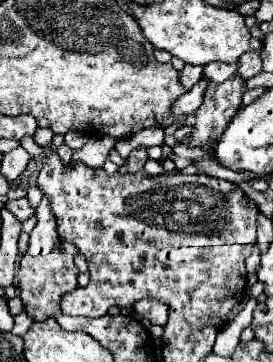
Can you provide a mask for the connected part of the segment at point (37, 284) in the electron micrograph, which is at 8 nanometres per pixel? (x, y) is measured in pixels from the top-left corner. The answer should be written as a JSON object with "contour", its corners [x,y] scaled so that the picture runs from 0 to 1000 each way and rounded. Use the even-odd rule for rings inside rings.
{"contour":[[[212,680],[168,702],[168,707],[110,707],[88,702],[73,718],[73,751],[66,751],[66,796],[73,796],[73,823],[88,834],[88,856],[117,884],[168,884],[183,878],[183,867],[212,884],[212,895],[234,912],[271,912],[271,878],[264,873],[234,873],[227,856],[198,856],[212,845],[190,845],[183,856],[183,829],[198,823],[227,823],[234,812],[249,812],[256,801],[278,796],[278,762],[293,757],[293,746],[278,740],[264,707],[242,707]]]}

